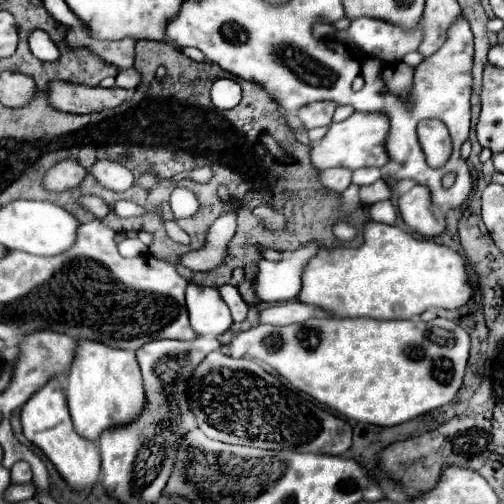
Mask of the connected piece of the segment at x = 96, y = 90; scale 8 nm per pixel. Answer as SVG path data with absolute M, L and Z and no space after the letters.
M52 81L48 99L52 107L66 111L66 113L96 113L104 109L114 109L130 97L126 89L112 87L86 87L86 85L72 85L64 81Z

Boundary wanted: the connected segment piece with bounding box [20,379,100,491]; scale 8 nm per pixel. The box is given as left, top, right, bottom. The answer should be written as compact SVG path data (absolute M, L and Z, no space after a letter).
M48 379L48 383L40 391L36 391L36 395L32 395L32 399L28 399L22 405L20 421L22 421L24 437L32 445L36 445L44 451L44 455L54 463L58 473L68 481L68 485L72 489L88 491L96 483L96 479L100 475L98 445L92 443L90 439L84 439L82 435L78 435L74 431L60 379Z

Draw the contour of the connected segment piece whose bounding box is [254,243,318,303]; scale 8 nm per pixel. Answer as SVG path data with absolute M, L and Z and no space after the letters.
M306 245L296 251L288 251L280 263L260 261L256 277L256 295L266 303L294 301L302 287L302 271L306 263L318 253L318 245Z

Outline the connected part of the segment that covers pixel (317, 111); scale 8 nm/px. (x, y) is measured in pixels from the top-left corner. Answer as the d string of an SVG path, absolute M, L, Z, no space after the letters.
M320 101L320 103L312 103L308 107L300 107L298 117L302 119L306 129L314 129L314 127L324 127L332 121L336 103L332 101Z

